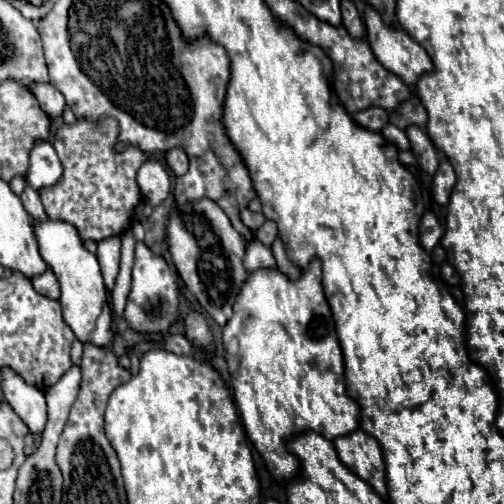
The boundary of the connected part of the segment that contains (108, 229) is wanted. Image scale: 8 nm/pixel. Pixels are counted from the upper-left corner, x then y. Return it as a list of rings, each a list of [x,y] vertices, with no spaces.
[[[106,118],[104,122],[78,120],[72,126],[62,124],[54,138],[54,148],[64,166],[64,176],[56,186],[40,190],[40,198],[48,218],[72,224],[82,240],[90,238],[100,242],[122,234],[130,226],[132,210],[140,200],[136,170],[142,166],[146,156],[138,148],[114,152],[116,134],[116,120]]]

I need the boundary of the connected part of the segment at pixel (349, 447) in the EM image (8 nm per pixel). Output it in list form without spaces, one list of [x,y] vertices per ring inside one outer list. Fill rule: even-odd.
[[[356,430],[348,436],[340,436],[334,440],[334,448],[338,452],[338,458],[350,472],[354,472],[358,478],[366,480],[382,496],[382,500],[388,500],[388,488],[386,488],[386,470],[384,470],[384,458],[380,444],[368,436],[364,430]]]

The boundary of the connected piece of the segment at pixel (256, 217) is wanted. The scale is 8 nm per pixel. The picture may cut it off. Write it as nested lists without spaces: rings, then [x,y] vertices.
[[[246,208],[246,210],[242,210],[240,218],[242,218],[242,222],[244,222],[252,232],[256,232],[256,230],[266,222],[266,218],[264,218],[260,212],[250,212],[248,208]]]

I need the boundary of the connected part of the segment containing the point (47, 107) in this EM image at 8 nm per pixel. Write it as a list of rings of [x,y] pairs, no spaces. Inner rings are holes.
[[[34,84],[32,94],[36,96],[42,110],[50,118],[60,118],[62,116],[64,108],[66,108],[66,98],[52,84]]]

